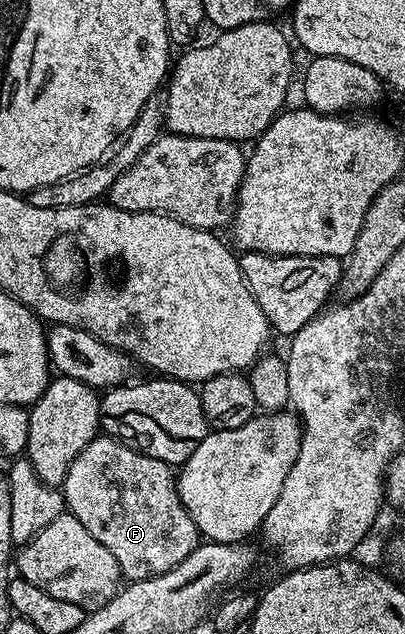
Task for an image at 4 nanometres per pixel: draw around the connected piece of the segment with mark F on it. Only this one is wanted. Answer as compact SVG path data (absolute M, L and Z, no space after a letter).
M96 435L89 442L85 451L73 459L61 492L66 512L81 519L85 531L112 553L120 574L128 582L144 581L177 567L181 559L188 557L201 544L200 531L179 498L176 470L161 459L139 453L113 437Z

